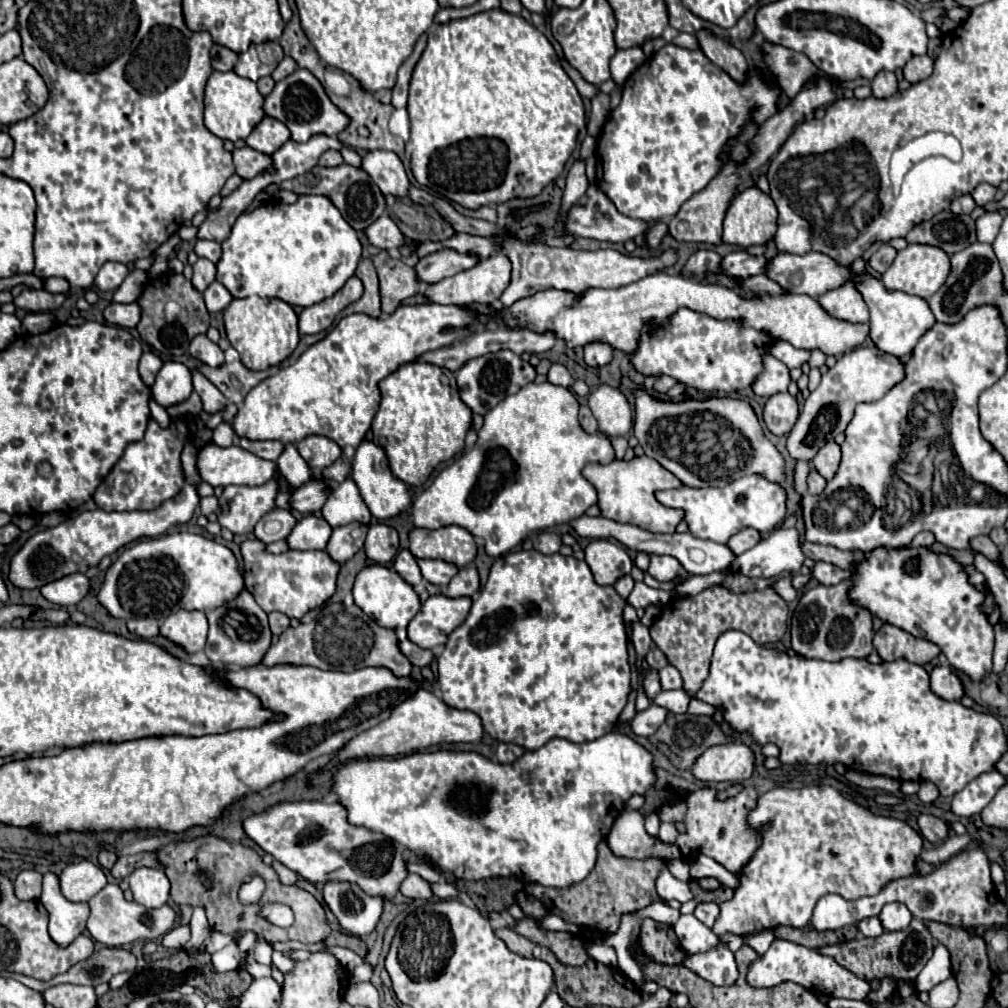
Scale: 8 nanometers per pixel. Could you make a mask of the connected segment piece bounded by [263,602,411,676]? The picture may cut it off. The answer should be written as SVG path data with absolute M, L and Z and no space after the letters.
M329 602L311 624L299 624L297 628L287 628L279 642L269 648L263 658L265 666L291 664L291 666L315 666L321 670L353 672L367 666L383 666L395 672L395 676L409 676L411 664L401 654L397 646L397 636L393 630L377 626L369 616L349 614L343 604Z

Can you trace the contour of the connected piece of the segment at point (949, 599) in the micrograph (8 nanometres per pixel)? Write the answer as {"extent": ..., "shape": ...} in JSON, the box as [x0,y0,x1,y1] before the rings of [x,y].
{"extent":[851,548,993,682],"shape":[[[877,548],[867,554],[867,560],[855,566],[853,574],[855,588],[851,590],[851,598],[869,608],[873,616],[879,616],[883,622],[889,622],[917,638],[925,638],[941,648],[947,656],[949,664],[967,674],[973,682],[983,682],[991,674],[991,658],[993,658],[993,628],[989,618],[981,612],[981,602],[985,594],[975,590],[967,582],[967,574],[961,564],[957,564],[947,554],[935,554],[927,548]]]}

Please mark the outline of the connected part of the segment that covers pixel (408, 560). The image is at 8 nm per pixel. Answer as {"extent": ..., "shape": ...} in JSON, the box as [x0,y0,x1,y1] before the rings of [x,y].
{"extent":[393,550,423,586],"shape":[[[401,550],[395,560],[393,560],[393,568],[397,570],[397,574],[411,586],[417,586],[423,582],[421,570],[417,566],[417,558],[409,552],[409,550]]]}

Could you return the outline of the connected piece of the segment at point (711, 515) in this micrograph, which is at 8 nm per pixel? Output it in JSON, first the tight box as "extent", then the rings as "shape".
{"extent":[655,476,787,544],"shape":[[[743,476],[725,488],[689,488],[687,484],[681,484],[679,488],[655,492],[655,498],[667,508],[683,510],[683,520],[687,522],[693,536],[717,544],[727,544],[729,538],[741,528],[771,532],[783,522],[787,510],[785,490],[779,484],[765,480],[763,476]]]}

